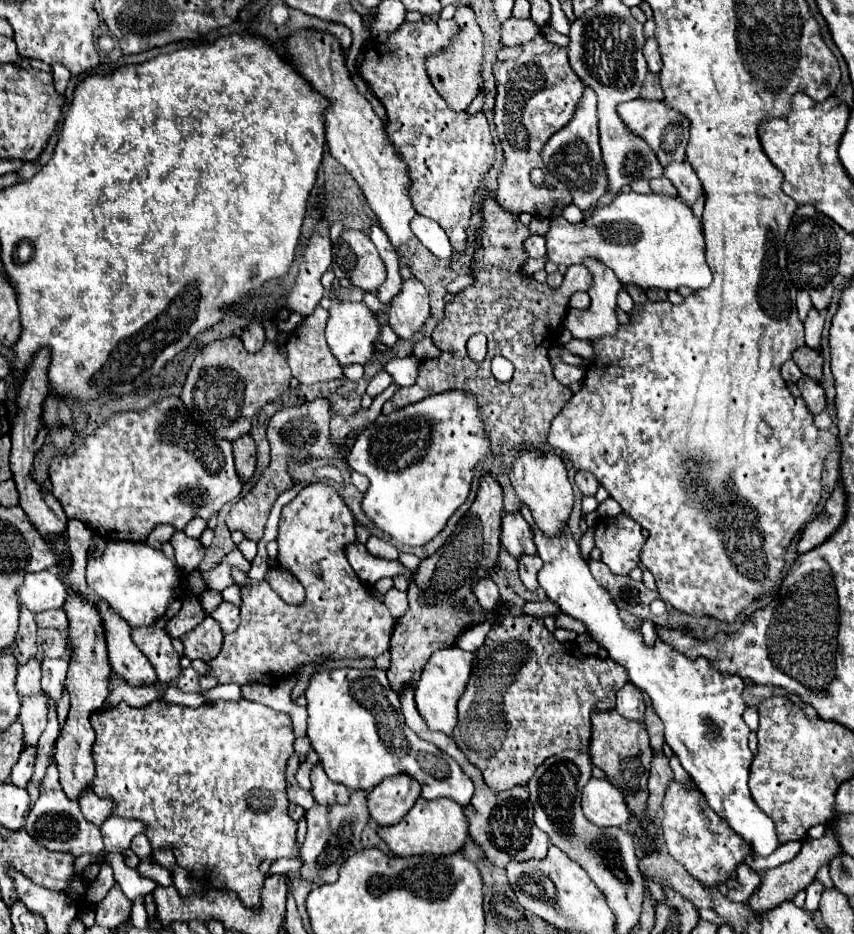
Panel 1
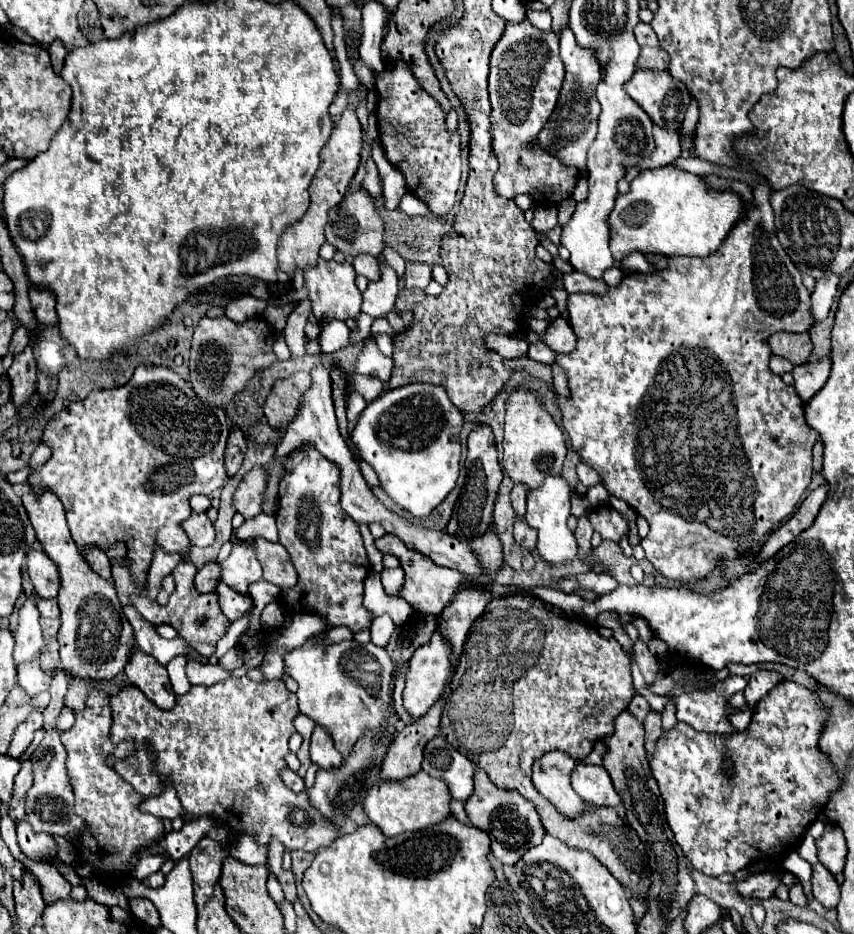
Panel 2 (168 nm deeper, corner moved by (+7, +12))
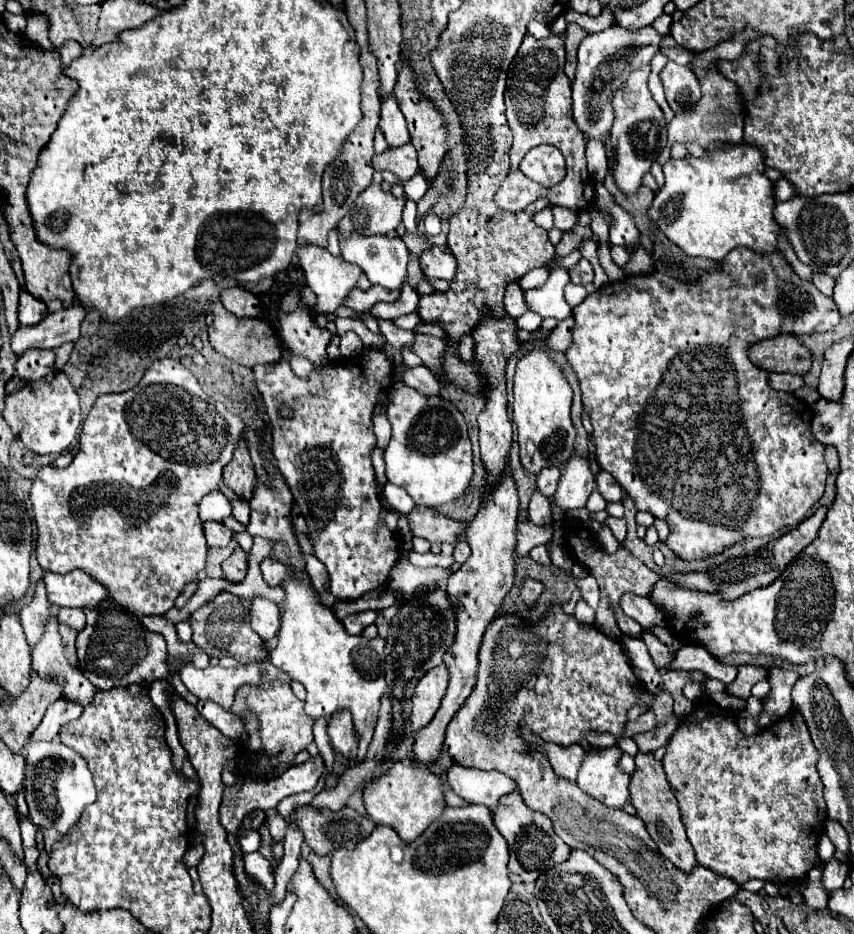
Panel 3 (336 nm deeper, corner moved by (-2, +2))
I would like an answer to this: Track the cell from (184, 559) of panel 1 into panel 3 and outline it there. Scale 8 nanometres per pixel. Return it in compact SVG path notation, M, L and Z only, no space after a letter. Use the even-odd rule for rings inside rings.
M205 522L205 538L209 548L223 548L231 542L233 532L223 522Z

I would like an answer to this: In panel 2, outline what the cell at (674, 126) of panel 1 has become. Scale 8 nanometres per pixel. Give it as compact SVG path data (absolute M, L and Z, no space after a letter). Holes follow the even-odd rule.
M636 70L634 76L626 82L624 90L628 92L628 96L632 96L632 100L636 100L640 104L640 108L644 108L644 112L652 118L652 122L656 126L662 126L666 130L678 130L684 122L688 104L690 104L690 96L688 90L682 82L674 80L666 70L658 72L658 70Z

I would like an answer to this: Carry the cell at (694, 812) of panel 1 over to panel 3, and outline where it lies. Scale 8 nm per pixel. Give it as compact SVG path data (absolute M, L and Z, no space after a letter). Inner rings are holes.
M699 700L695 710L681 718L677 730L673 732L673 736L667 742L667 752L665 752L665 758L663 758L663 768L667 772L671 788L675 792L677 802L679 802L681 818L683 818L683 824L687 828L687 838L695 848L697 862L705 868L715 870L717 874L723 874L723 876L735 880L737 884L745 884L751 878L759 878L759 880L765 880L765 882L769 880L773 884L787 884L787 882L805 880L807 872L811 868L821 866L821 858L817 854L817 842L819 842L819 836L823 834L823 824L825 824L825 800L823 800L823 782L821 782L821 778L817 774L817 768L815 768L817 760L819 760L819 752L809 738L809 730L805 726L805 720L803 720L801 714L787 714L781 720L773 722L763 732L759 732L755 736L745 736L737 726L735 713L725 710L725 708L719 708L713 700Z

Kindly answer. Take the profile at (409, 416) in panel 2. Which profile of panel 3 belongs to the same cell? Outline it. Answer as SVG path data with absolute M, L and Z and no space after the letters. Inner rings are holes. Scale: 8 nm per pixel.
M395 382L387 394L387 418L393 434L385 450L387 478L401 486L417 506L441 506L459 498L473 476L473 452L463 414L445 398L425 398Z

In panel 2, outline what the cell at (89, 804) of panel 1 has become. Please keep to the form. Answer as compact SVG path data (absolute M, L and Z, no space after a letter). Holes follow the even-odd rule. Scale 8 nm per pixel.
M94 690L88 696L86 708L74 712L74 716L76 716L76 724L70 730L62 732L60 738L68 754L66 768L76 796L74 810L86 822L86 832L82 834L76 852L98 872L112 872L112 870L120 872L124 870L126 862L134 856L136 850L164 836L162 820L152 814L138 812L138 804L144 798L136 790L132 790L130 784L124 782L106 764L108 754L124 758L134 748L130 742L120 742L120 744L110 742L112 714L108 706L108 694L102 690Z

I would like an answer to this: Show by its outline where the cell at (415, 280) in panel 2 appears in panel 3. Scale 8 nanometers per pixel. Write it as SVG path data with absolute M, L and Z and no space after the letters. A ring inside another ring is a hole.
M433 246L433 248L425 250L425 254L421 254L419 262L421 262L423 274L429 278L443 278L449 282L455 276L457 262L453 260L453 254L449 254L447 248Z

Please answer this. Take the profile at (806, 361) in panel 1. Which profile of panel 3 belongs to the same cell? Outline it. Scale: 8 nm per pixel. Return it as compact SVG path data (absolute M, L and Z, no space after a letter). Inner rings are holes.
M791 334L761 340L751 346L749 360L767 372L789 372L803 376L811 368L811 354Z

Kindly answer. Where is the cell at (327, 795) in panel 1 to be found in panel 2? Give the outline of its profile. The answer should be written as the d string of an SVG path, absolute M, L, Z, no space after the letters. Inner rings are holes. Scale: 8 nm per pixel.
M320 726L314 728L312 738L310 738L310 760L312 760L312 764L318 764L318 768L322 768L322 770L338 768L344 760L340 756L340 752L334 748L330 736Z

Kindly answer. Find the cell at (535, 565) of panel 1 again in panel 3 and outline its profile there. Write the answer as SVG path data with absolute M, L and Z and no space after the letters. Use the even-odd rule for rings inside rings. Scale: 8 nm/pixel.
M535 490L531 494L531 502L529 502L529 522L543 526L551 522L551 506L549 506L549 498L543 498L539 490Z

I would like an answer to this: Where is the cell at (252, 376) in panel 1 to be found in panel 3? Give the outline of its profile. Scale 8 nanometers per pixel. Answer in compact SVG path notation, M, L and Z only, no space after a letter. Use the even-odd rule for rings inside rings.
M213 302L211 310L213 310L213 324L209 326L209 340L211 340L211 346L219 354L235 360L241 366L249 366L249 368L257 364L271 364L281 358L283 348L281 348L279 336L267 322L237 318L235 314L229 314L229 310L225 310L221 302Z

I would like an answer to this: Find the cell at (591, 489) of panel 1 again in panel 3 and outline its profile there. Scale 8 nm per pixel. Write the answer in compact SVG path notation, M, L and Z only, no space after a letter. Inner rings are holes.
M599 472L597 476L597 490L603 494L607 502L621 502L623 500L623 488L609 472Z

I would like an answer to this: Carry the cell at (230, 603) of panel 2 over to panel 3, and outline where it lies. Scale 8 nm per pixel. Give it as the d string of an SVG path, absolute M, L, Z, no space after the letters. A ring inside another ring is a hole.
M255 596L251 600L251 628L263 638L271 640L277 636L281 628L281 612L279 606L267 598Z

